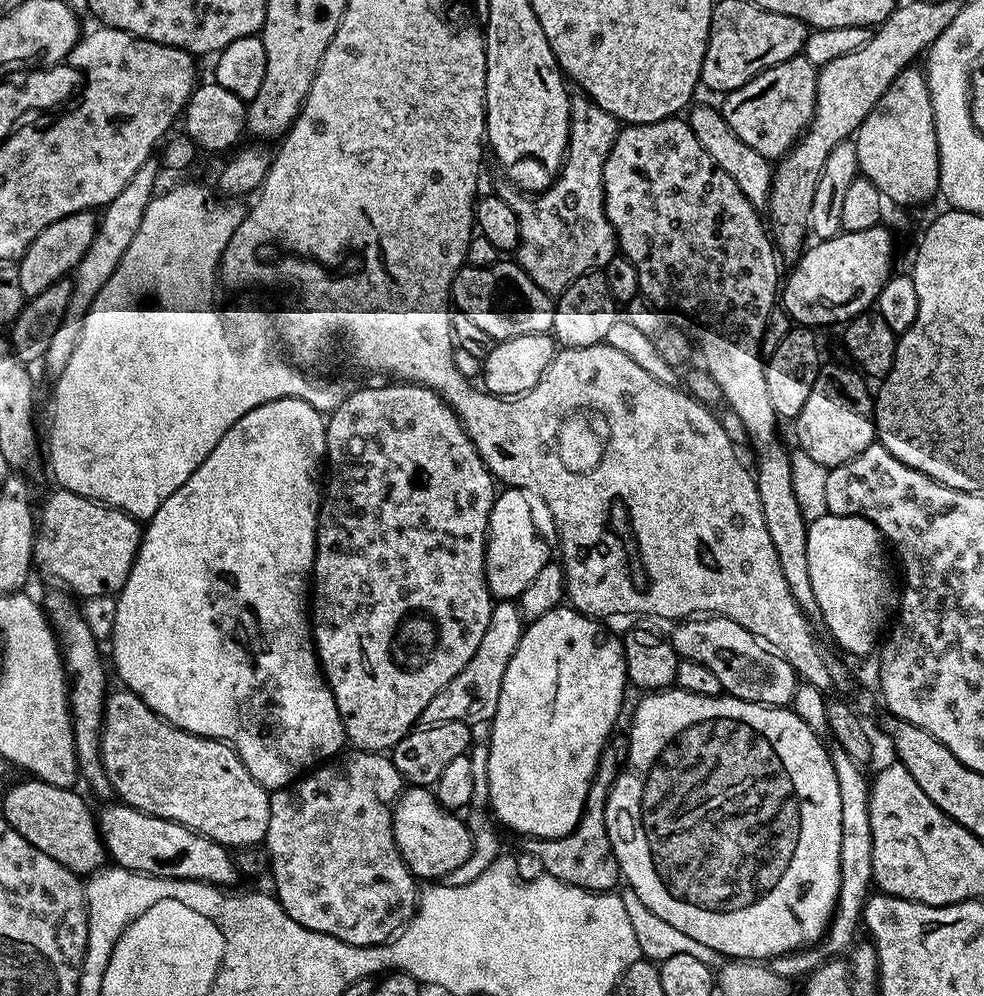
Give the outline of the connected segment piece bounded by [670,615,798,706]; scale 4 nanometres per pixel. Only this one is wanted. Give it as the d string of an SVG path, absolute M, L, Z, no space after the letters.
M709 615L707 618L689 618L677 623L670 633L672 648L681 660L702 662L722 682L725 693L737 696L740 700L749 700L755 704L771 704L773 706L791 705L798 685L798 674L777 652L761 642L754 633L738 626L738 622L727 620L724 616Z

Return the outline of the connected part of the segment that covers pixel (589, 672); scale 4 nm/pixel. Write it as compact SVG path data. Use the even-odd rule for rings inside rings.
M561 606L542 614L542 618L531 621L525 627L522 638L518 642L518 650L514 650L514 658L510 658L510 666L506 666L506 678L502 678L502 694L498 694L498 710L492 715L490 729L492 733L486 737L488 745L488 802L490 812L499 823L504 823L512 832L523 838L553 840L570 834L578 826L582 818L582 810L586 806L586 794L590 794L592 779L600 761L600 755L608 737L613 735L616 719L624 708L624 688L628 684L628 671L624 665L624 646L619 635L607 632L599 619L584 616L571 606Z

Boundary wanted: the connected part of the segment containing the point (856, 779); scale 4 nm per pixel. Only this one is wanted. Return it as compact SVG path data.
M833 743L829 747L831 765L834 766L838 781L838 792L842 801L842 847L839 851L840 886L836 909L829 921L829 928L824 937L812 945L784 956L775 956L767 961L767 968L789 980L795 976L807 976L833 959L843 957L855 943L856 932L859 933L863 907L872 890L873 870L873 834L870 833L869 787L870 782L861 765L856 764L842 746Z

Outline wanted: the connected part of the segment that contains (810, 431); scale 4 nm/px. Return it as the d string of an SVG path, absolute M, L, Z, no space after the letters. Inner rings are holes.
M825 363L818 378L814 378L806 406L794 418L799 451L810 454L814 462L827 469L849 464L876 440L874 396L868 393L869 381L859 371L848 368Z

